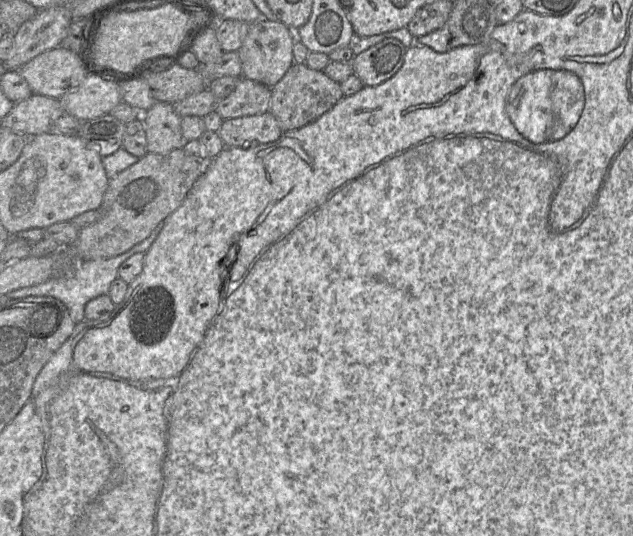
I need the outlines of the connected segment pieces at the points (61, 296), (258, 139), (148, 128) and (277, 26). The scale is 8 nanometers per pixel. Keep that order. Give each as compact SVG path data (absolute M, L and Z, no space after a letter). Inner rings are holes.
M164 221L160 222L146 239L136 244L125 253L106 259L80 261L70 274L65 274L65 277L52 277L44 283L16 289L5 295L10 299L19 299L28 296L54 297L65 304L72 320L75 323L80 323L85 320L84 309L86 304L100 295L108 294L111 283L118 277L118 268L120 265L135 253L145 253L157 238L163 226Z
M270 113L225 119L217 131L225 147L259 145L278 140L283 131Z
M156 102L149 110L142 112L141 117L148 153L169 153L183 148L188 142L182 136L182 117L174 111L171 103Z
M261 17L249 24L248 33L241 47L237 50L242 76L272 88L294 63L293 44L296 40L295 30L290 29L280 21Z

